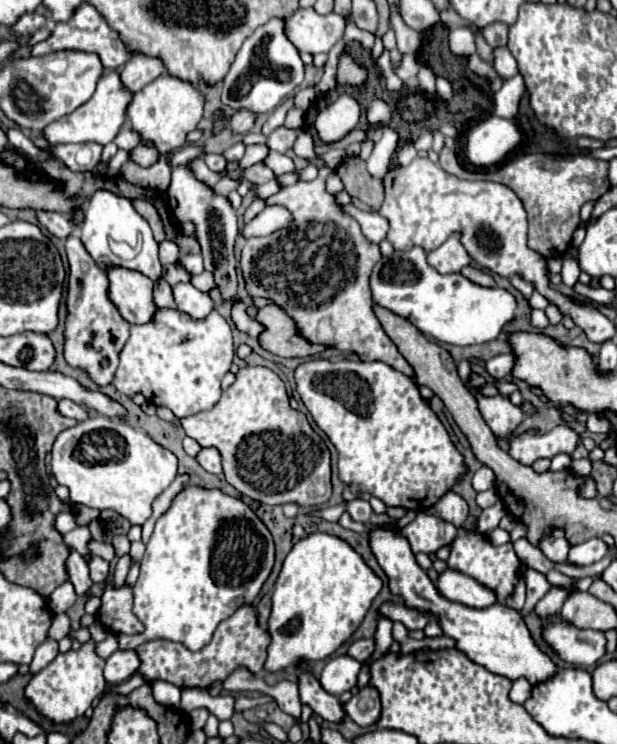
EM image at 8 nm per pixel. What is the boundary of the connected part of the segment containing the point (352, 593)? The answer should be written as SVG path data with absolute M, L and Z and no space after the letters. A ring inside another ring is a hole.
M317 532L297 542L287 554L271 594L273 614L267 622L271 644L265 672L297 668L301 662L331 656L359 628L381 586L383 582L341 538Z

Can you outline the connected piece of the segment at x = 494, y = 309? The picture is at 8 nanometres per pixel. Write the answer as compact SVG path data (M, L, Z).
M413 248L411 252L393 252L391 258L379 260L371 272L369 288L373 304L403 316L417 326L421 334L455 346L495 340L503 324L513 320L517 306L515 298L503 288L483 288L461 274L439 274L427 264L421 248Z

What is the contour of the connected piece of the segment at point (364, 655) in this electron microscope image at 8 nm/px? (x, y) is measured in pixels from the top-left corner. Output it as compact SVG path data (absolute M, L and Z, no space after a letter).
M371 638L371 640L357 640L357 642L353 642L349 646L347 654L353 656L353 658L357 658L359 662L365 662L365 660L371 658L373 652L375 652L375 640Z

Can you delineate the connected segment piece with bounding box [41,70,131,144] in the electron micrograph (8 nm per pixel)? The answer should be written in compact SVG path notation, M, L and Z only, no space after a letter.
M105 72L99 82L97 88L93 92L93 96L81 104L77 110L73 110L71 114L67 114L65 118L59 118L57 122L51 122L49 126L43 128L41 136L49 142L49 144L73 144L73 142L97 142L97 144L109 144L113 142L113 138L117 136L119 128L125 122L125 106L129 104L129 90L121 90L121 80L117 72Z

